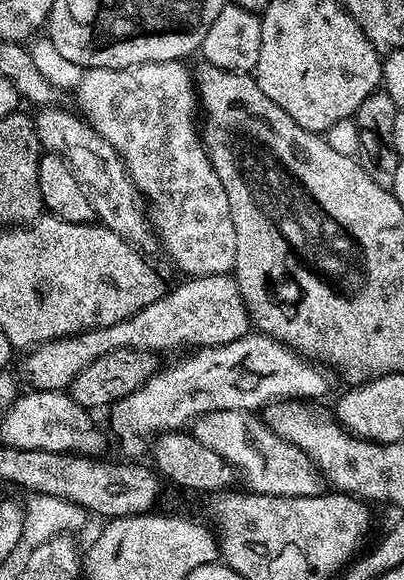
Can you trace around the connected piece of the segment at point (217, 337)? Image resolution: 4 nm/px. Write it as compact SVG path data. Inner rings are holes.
M231 275L191 277L176 288L171 287L160 300L153 301L140 312L116 324L86 330L55 341L39 343L22 362L21 379L33 390L65 391L72 380L108 352L120 350L144 350L163 352L180 346L201 348L231 343L249 333L250 316L239 286Z

